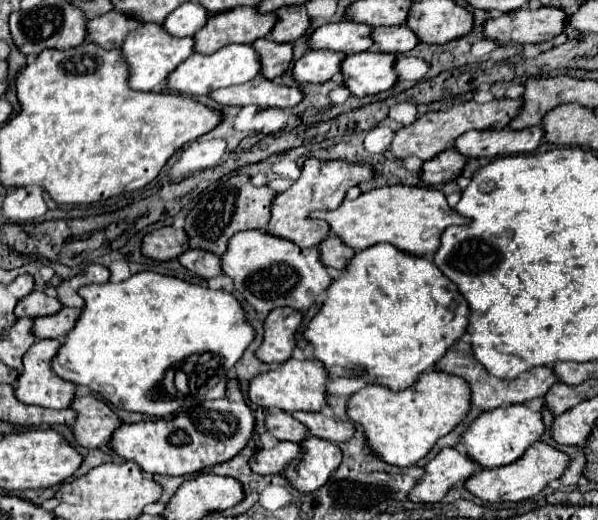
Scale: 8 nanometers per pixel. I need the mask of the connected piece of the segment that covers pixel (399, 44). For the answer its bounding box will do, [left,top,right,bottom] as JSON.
[373,25,421,53]

